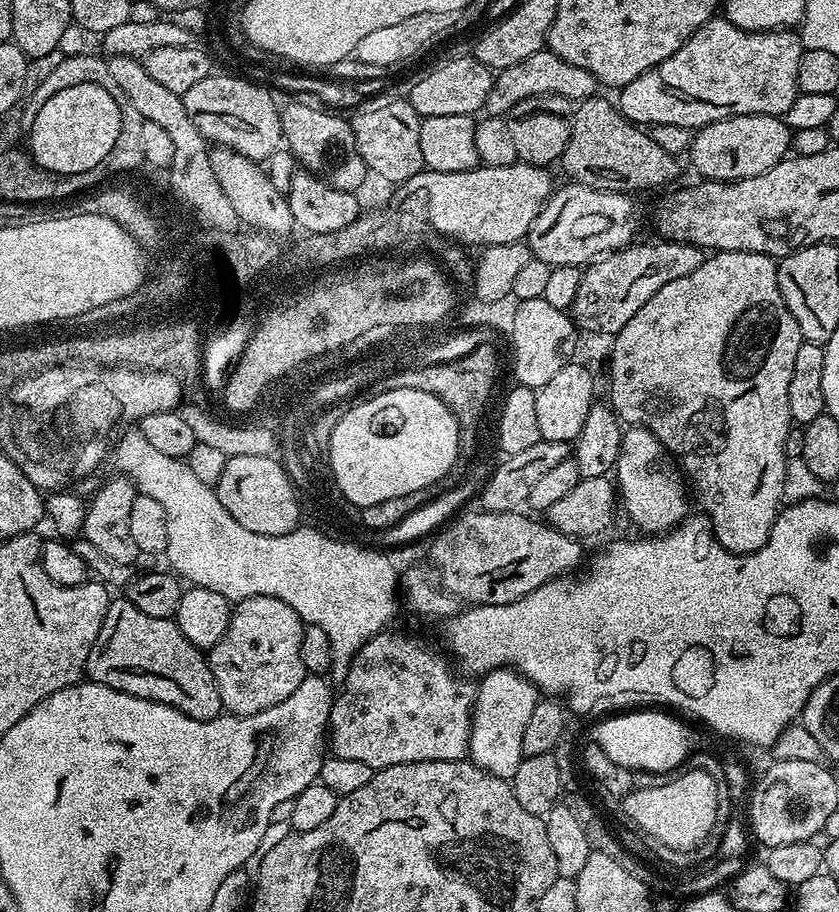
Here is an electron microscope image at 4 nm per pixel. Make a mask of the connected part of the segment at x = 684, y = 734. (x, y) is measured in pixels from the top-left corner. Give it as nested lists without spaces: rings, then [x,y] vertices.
[[[632,710],[630,714],[616,714],[613,716],[601,719],[601,722],[592,736],[593,741],[602,747],[607,755],[618,765],[630,766],[631,769],[642,769],[653,774],[659,772],[671,773],[675,771],[676,766],[680,765],[688,756],[694,746],[694,734],[688,729],[684,728],[683,724],[672,718],[668,714],[664,714],[662,710],[648,710],[652,712],[640,712],[644,710]]]

